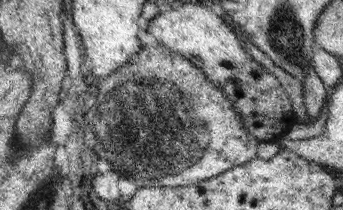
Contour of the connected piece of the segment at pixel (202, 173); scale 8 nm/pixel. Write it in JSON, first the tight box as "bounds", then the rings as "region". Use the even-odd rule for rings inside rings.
{"bounds":[84,42,260,187],"region":[[[159,42],[156,46],[142,46],[137,54],[107,77],[105,84],[99,86],[97,106],[91,106],[89,112],[84,114],[84,122],[93,126],[95,141],[99,146],[97,155],[101,158],[105,156],[105,160],[111,162],[113,171],[121,172],[121,176],[133,180],[138,187],[197,184],[257,157],[260,141],[245,129],[233,101],[187,57]],[[169,92],[179,92],[179,98],[183,96],[177,100],[177,106],[169,104]]]}

